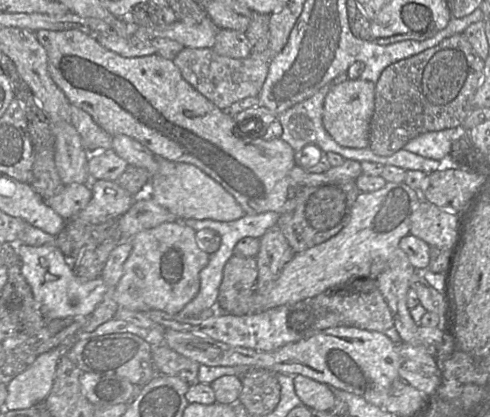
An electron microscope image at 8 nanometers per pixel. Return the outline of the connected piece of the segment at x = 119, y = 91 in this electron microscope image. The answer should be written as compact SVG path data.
M41 29L36 31L35 34L39 42L46 49L48 55L48 70L53 81L63 91L72 105L87 112L111 137L121 134L130 136L141 142L153 153L168 161L174 163L187 163L196 166L230 193L242 207L246 215L258 215L264 212L275 212L281 215L295 207L295 190L300 187L297 186L290 177L290 171L296 165L295 151L291 146L281 138L265 140L263 138L241 138L236 136L234 118L228 116L223 110L219 109L214 103L189 84L183 78L179 68L173 60L166 59L159 54L143 57L122 57L121 55L104 48L96 39L75 29L62 31Z

